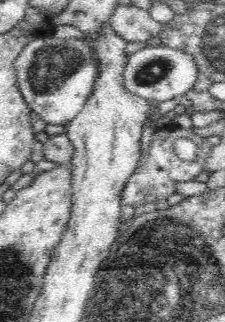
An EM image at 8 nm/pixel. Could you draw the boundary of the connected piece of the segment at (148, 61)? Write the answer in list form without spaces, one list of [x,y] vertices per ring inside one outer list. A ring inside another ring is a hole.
[[[161,45],[146,46],[127,58],[124,70],[124,83],[131,94],[158,103],[179,100],[195,86],[199,69],[189,53]]]

